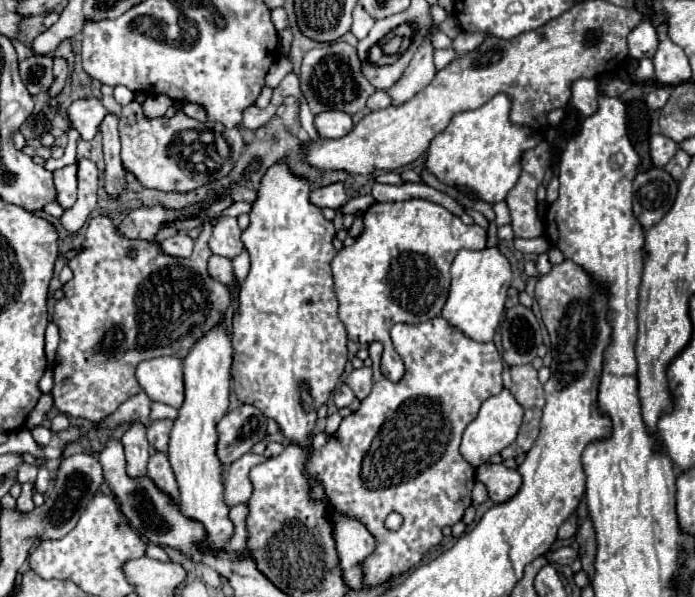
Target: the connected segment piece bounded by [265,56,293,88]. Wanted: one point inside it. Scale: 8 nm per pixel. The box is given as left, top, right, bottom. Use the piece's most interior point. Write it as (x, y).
(283, 66)

